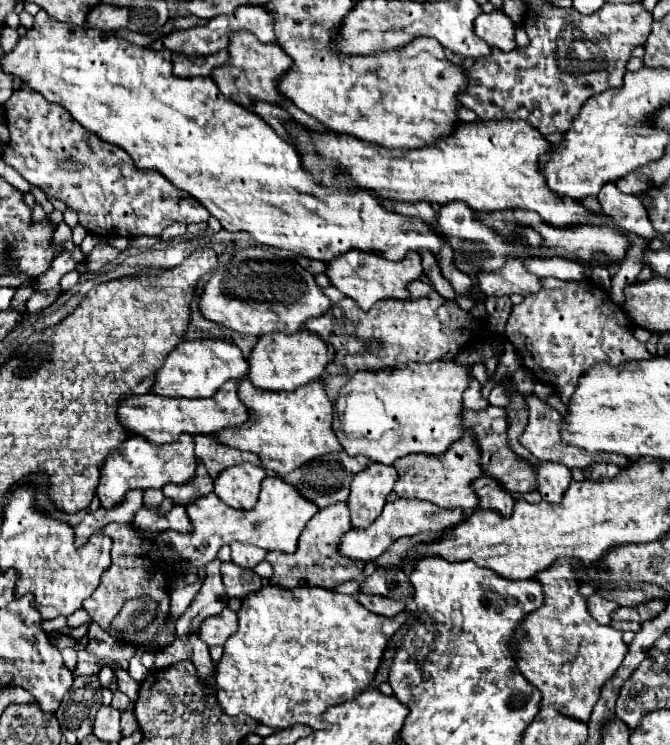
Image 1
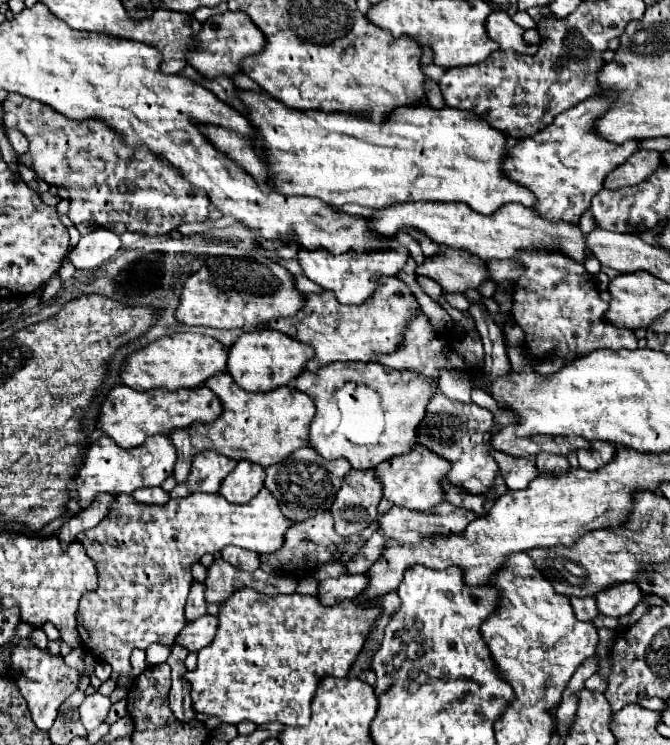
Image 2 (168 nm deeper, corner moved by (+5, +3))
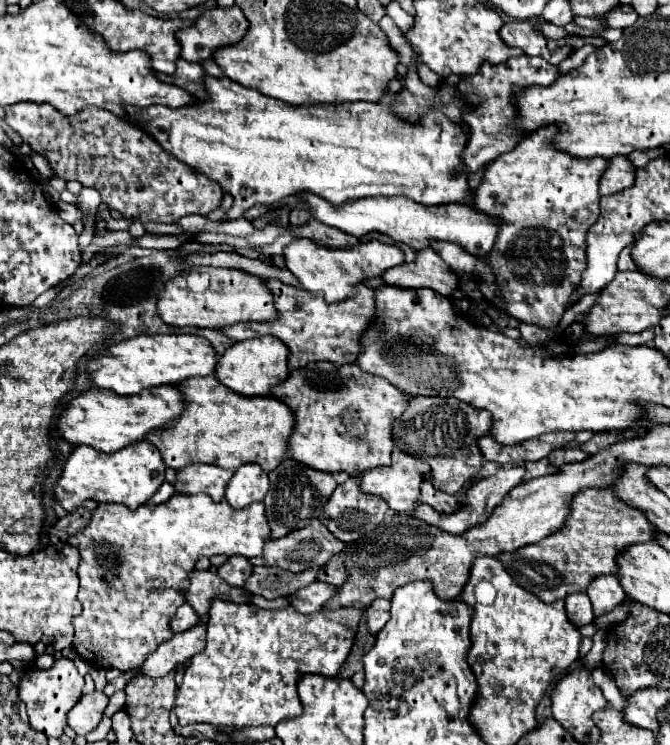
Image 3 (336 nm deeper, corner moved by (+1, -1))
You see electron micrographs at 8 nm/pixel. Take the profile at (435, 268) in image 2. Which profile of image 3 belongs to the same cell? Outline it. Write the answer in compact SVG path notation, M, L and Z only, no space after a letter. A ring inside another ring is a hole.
M433 249L417 251L417 259L413 263L403 263L393 269L387 269L387 273L383 273L381 277L389 285L413 289L429 287L445 297L451 297L459 289L457 275Z

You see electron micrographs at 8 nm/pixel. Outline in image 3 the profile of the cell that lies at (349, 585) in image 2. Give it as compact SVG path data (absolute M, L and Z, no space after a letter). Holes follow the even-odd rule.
M315 581L315 583L299 589L297 593L289 595L289 599L291 599L291 605L297 611L301 611L305 615L311 615L311 613L321 611L325 607L325 603L331 597L337 595L337 591L339 591L339 587L335 587L335 585L329 585L329 583L323 583L323 581Z

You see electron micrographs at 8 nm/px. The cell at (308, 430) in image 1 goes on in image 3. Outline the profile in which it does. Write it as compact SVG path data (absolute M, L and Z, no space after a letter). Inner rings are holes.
M215 376L189 377L185 385L179 385L181 393L185 393L185 399L189 401L185 413L179 417L177 423L167 425L165 429L149 433L149 441L165 455L165 465L177 469L187 467L189 463L207 463L212 465L223 465L225 469L239 469L245 463L257 463L265 471L273 471L281 461L283 455L289 449L289 437L295 427L295 413L289 409L287 403L277 401L273 395L265 397L247 397L241 393L235 393L221 385Z

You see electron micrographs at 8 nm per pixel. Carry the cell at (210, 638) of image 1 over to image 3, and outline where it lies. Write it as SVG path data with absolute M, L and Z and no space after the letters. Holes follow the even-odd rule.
M199 623L187 631L177 633L173 639L161 643L143 663L143 675L163 677L173 671L177 663L187 663L193 655L205 649L205 625Z

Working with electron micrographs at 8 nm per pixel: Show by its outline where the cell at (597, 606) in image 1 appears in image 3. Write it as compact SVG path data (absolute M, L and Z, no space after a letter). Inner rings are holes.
M573 593L565 599L565 609L567 609L567 617L569 621L573 621L573 625L583 627L595 621L593 615L593 605L587 597L587 593Z

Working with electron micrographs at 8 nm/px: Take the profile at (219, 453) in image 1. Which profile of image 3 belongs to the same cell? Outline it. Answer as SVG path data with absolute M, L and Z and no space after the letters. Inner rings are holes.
M195 463L195 465L187 465L187 469L177 471L175 491L183 495L205 493L213 501L221 501L225 497L225 487L231 477L233 477L231 469L223 469L207 463Z

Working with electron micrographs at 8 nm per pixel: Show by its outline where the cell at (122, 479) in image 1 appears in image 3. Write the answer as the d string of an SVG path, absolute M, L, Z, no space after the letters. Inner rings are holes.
M147 439L137 441L137 445L129 445L117 453L101 453L91 445L75 447L71 457L63 467L63 475L55 485L55 495L59 503L69 511L75 513L87 499L115 501L135 509L141 503L147 503L149 497L159 489L165 481L165 461L157 447L153 447Z

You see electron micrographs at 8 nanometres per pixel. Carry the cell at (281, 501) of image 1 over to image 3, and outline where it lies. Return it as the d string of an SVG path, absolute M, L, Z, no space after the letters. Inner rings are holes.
M177 493L161 505L143 503L135 511L121 503L99 503L89 525L81 533L69 537L69 545L77 545L81 553L81 589L77 599L83 603L83 613L73 619L73 649L89 665L101 669L113 667L119 671L129 671L141 665L149 653L153 653L163 641L169 641L175 635L169 629L169 623L175 611L185 603L189 573L193 571L195 561L213 555L243 555L247 559L257 557L263 553L269 535L271 529L263 503L251 503L243 509L233 509L227 501L215 503L201 493L193 497L181 497Z

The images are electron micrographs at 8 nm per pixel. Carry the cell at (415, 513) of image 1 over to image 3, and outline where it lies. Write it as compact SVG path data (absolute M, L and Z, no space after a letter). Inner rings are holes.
M509 465L509 467L501 467L495 475L487 477L487 479L475 481L475 483L469 487L467 497L463 499L463 501L465 501L465 509L461 509L461 513L445 515L445 513L437 513L433 507L421 503L421 505L415 507L415 511L411 513L411 517L413 517L413 519L419 519L419 521L423 521L423 523L427 523L427 525L435 525L435 527L439 527L439 529L445 531L445 533L461 535L461 533L465 533L467 529L485 523L487 517L493 513L493 509L503 501L503 497L505 497L517 483L523 481L523 473L525 473L523 467L511 467L511 465Z

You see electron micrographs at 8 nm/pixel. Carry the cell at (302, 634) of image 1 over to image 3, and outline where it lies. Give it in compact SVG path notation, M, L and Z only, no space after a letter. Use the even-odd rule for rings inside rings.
M223 599L213 601L207 621L207 647L203 653L191 659L191 665L183 675L183 683L177 689L175 713L179 717L179 725L209 723L235 729L261 725L275 727L283 719L299 717L299 713L303 713L305 709L297 693L301 675L321 673L325 677L337 677L339 669L351 653L361 615L363 609L351 607L351 621L345 621L339 611L329 609L313 615L303 615L295 607L261 609L251 603L233 603Z

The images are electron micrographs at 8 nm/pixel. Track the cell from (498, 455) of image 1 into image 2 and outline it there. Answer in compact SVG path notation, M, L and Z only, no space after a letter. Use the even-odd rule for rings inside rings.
M435 393L427 405L425 421L421 421L421 425L417 427L417 443L451 463L451 469L447 473L451 485L457 485L467 493L481 495L493 485L495 475L499 473L497 463L489 455L489 447L485 443L485 433L491 429L491 425L493 415L487 409L475 403L453 401L443 393Z

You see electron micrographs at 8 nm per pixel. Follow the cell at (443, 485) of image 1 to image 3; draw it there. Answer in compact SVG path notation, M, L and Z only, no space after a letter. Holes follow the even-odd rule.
M393 449L393 463L389 467L369 469L359 475L365 493L381 497L395 511L411 511L417 505L421 483L429 475L425 461Z

